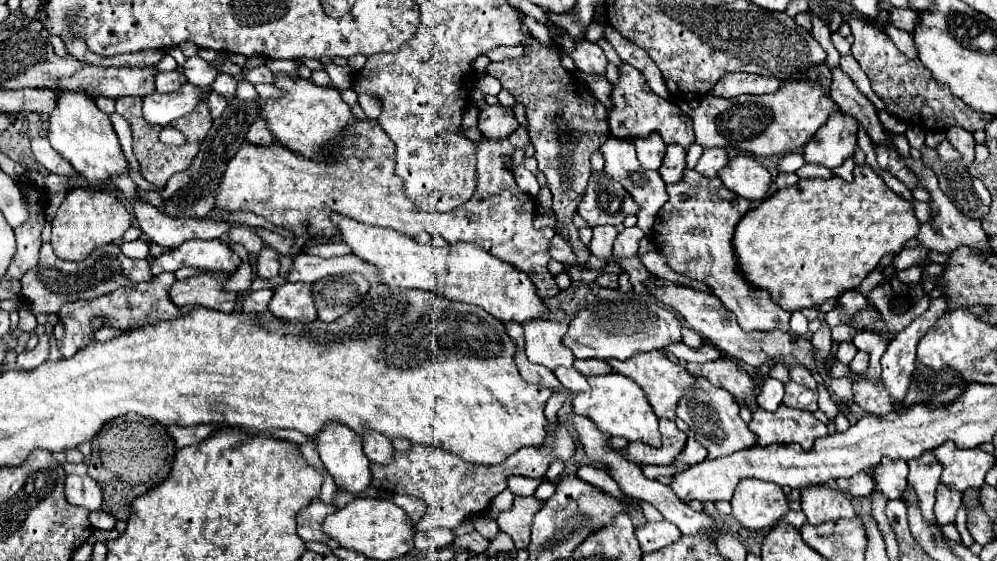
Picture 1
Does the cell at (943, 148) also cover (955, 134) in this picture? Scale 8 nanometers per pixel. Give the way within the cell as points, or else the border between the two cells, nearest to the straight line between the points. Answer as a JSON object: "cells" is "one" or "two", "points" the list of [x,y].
{"cells":"two","points":[[947,139],[962,154],[962,163],[960,165]]}

